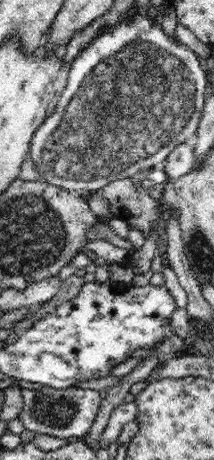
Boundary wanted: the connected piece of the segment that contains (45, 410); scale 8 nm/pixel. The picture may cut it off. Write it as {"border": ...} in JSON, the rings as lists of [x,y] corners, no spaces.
{"border":[[[41,385],[38,389],[23,389],[21,394],[23,406],[17,418],[22,422],[25,430],[72,440],[81,439],[89,432],[102,401],[97,390],[77,386],[53,388]]]}

